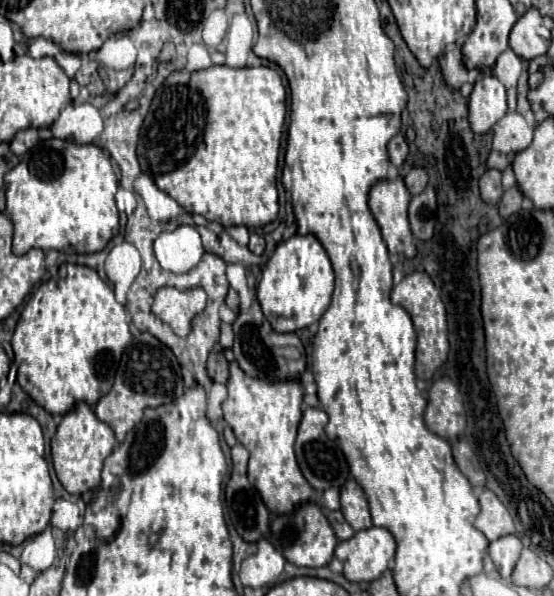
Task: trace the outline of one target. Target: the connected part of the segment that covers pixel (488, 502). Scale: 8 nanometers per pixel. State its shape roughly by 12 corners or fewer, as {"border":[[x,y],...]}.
{"border":[[490,489],[478,497],[474,527],[488,541],[516,533],[508,509]]}

